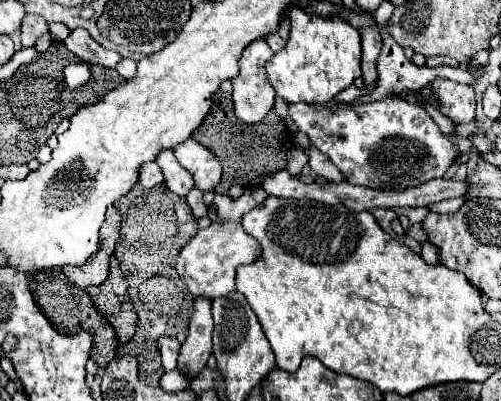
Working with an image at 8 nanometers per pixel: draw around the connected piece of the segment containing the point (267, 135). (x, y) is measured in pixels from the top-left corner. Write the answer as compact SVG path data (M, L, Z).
M225 97L213 99L211 111L205 117L205 123L193 133L193 139L197 139L203 147L213 151L217 159L223 161L223 177L221 177L221 183L217 183L215 187L215 191L223 195L227 195L233 185L249 187L249 185L255 185L255 181L261 181L263 175L285 169L285 153L293 147L291 137L287 129L281 125L281 117L275 111L271 111L257 125L243 125L233 115L231 99L225 99Z

